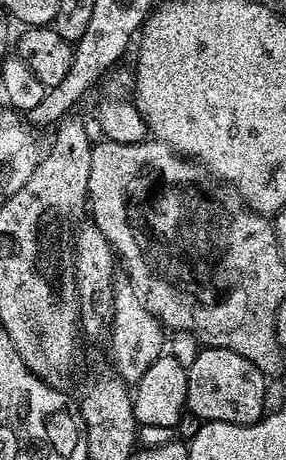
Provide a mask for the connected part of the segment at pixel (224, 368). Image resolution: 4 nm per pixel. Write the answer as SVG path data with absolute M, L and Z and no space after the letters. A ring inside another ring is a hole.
M208 347L200 350L193 357L193 362L188 362L187 368L187 397L185 408L189 413L193 412L198 422L218 421L219 423L235 423L236 425L253 425L260 421L267 412L265 406L265 374L251 363L251 359L243 359L243 355L235 355L235 351L226 349L210 349Z

